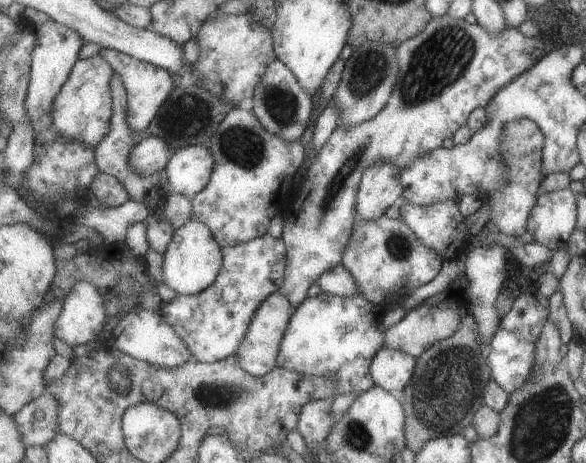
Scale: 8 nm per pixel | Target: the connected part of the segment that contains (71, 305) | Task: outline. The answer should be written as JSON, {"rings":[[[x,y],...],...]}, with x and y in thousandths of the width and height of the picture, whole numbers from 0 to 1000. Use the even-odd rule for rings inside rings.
{"rings":[[[135,607],[111,648],[108,678],[96,704],[99,730],[119,749],[157,741],[171,732],[184,693],[176,635],[152,607]]]}

